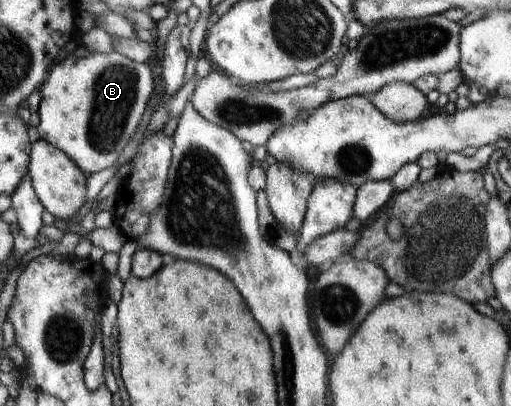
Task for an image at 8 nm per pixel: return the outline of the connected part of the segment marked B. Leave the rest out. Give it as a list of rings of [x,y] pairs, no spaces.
[[[85,50],[84,57],[76,57],[74,54],[69,54],[66,59],[59,61],[59,63],[51,69],[51,73],[49,73],[47,81],[45,81],[43,83],[43,87],[41,87],[41,103],[39,103],[38,111],[41,123],[39,127],[35,129],[29,127],[28,133],[31,137],[31,141],[35,141],[35,139],[39,137],[47,141],[49,144],[52,144],[54,147],[57,147],[62,153],[65,153],[78,166],[78,168],[82,170],[83,173],[87,172],[95,174],[96,172],[101,172],[102,170],[113,166],[117,162],[117,159],[121,156],[124,148],[136,131],[142,115],[145,113],[148,100],[150,100],[151,95],[154,94],[154,80],[151,62],[136,63],[135,61],[132,61],[131,59],[128,59],[116,52],[107,54],[92,52],[88,54],[87,52],[88,51]]]

